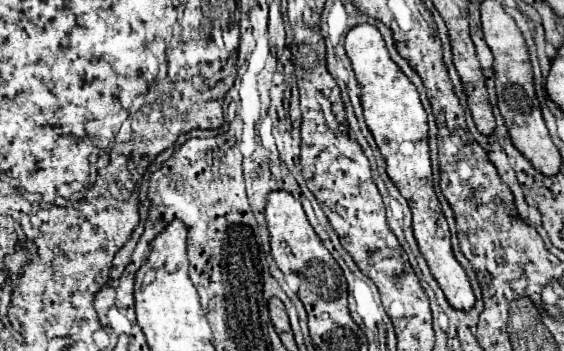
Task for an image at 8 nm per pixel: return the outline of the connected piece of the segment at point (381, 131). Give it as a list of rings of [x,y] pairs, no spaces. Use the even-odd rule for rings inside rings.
[[[358,24],[346,34],[346,54],[356,72],[358,84],[362,88],[362,108],[366,124],[388,164],[388,176],[408,200],[414,214],[414,236],[424,254],[432,276],[438,280],[448,302],[456,310],[470,310],[476,302],[470,280],[454,258],[450,244],[450,230],[442,214],[442,206],[432,188],[432,168],[430,168],[430,150],[428,150],[428,124],[426,110],[418,98],[416,86],[406,78],[406,74],[390,58],[386,42],[380,30],[372,24]]]

